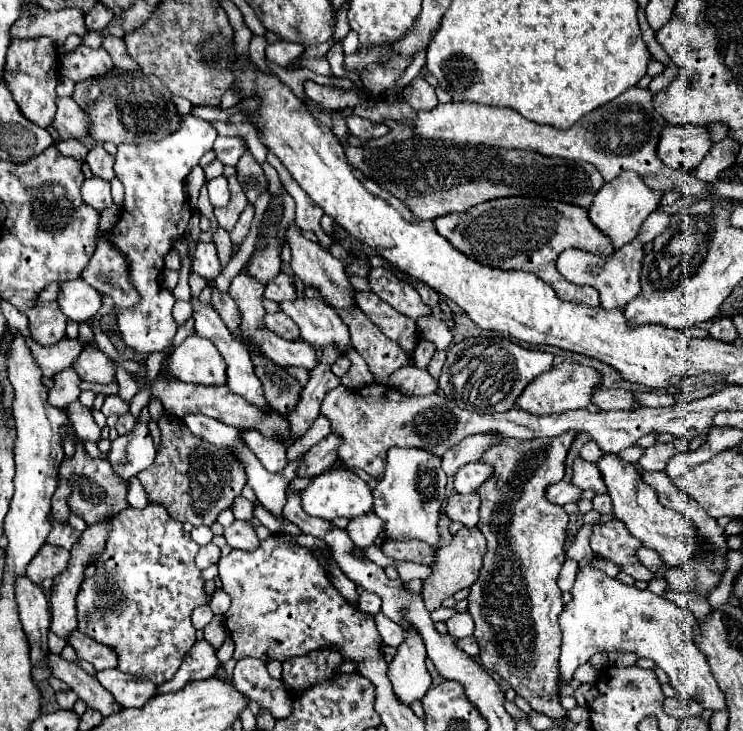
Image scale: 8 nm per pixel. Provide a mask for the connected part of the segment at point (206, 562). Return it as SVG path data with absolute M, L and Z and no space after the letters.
M207 543L199 549L199 553L195 557L195 563L199 565L199 569L207 569L209 565L219 561L219 555L221 555L221 549L215 543Z

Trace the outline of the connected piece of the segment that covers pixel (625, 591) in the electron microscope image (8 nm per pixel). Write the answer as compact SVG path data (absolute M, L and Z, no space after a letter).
M589 565L579 569L571 595L573 599L559 615L559 627L563 635L559 689L571 683L575 669L587 663L595 653L619 651L653 659L655 665L667 673L669 683L677 689L679 697L691 697L711 711L725 709L723 691L715 685L715 677L707 665L707 655L695 641L697 619L691 611L647 589L641 591L633 585L623 585Z

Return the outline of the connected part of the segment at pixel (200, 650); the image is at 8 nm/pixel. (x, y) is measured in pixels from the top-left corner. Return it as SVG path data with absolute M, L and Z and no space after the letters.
M203 639L197 641L191 651L187 653L187 657L183 659L179 671L175 673L175 677L167 683L163 683L159 687L161 693L169 693L169 691L179 691L183 689L189 681L197 681L197 679L207 679L213 677L215 671L219 669L219 659L215 655L215 649Z

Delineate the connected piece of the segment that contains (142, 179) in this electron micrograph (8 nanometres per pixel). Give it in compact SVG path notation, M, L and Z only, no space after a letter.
M187 115L175 135L169 135L163 141L149 141L147 145L119 145L115 155L115 175L125 185L125 207L117 225L107 233L99 233L99 237L111 241L127 257L131 281L141 293L139 305L117 309L117 323L123 341L137 353L169 351L177 333L177 323L173 319L175 299L161 281L163 255L171 249L175 239L183 237L193 215L185 195L185 177L199 159L211 151L215 137L217 131L211 123Z

